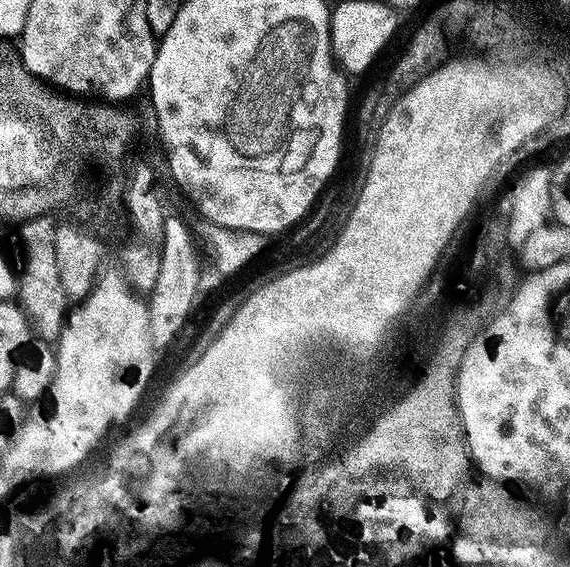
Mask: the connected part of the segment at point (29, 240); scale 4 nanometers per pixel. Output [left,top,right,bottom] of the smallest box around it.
[17,216,71,344]

